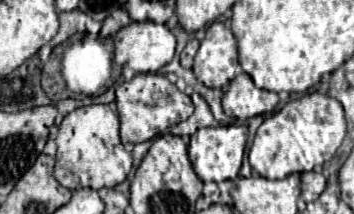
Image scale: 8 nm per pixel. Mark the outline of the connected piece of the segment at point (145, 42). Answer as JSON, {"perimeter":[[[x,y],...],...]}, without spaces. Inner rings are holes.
{"perimeter":[[[130,22],[114,36],[114,62],[120,66],[130,66],[136,74],[140,72],[158,72],[174,58],[176,36],[164,26],[154,22]]]}

